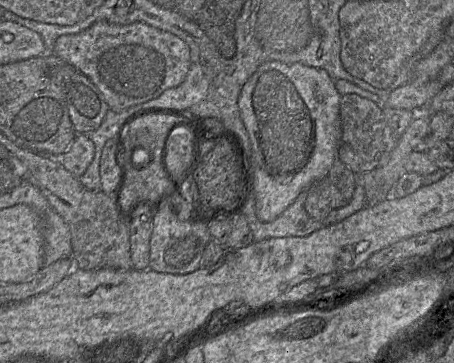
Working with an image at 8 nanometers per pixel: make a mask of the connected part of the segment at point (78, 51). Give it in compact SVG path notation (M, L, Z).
M97 21L82 32L58 37L53 54L86 75L99 89L110 110L115 112L155 99L165 90L180 85L191 64L190 49L182 39L143 22L117 25Z

